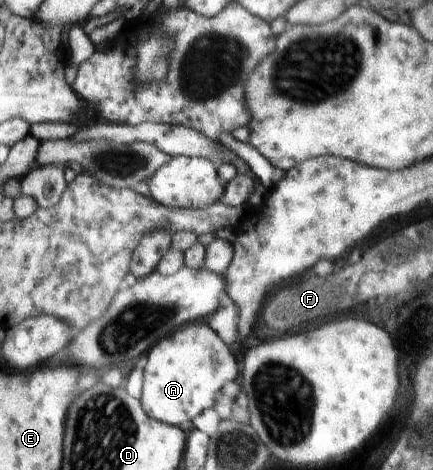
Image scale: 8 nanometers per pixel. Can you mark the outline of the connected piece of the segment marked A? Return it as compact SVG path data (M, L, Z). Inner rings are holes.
M206 320L186 324L145 354L141 407L151 419L182 429L195 430L192 420L205 409L213 409L223 385L241 376L234 355Z

